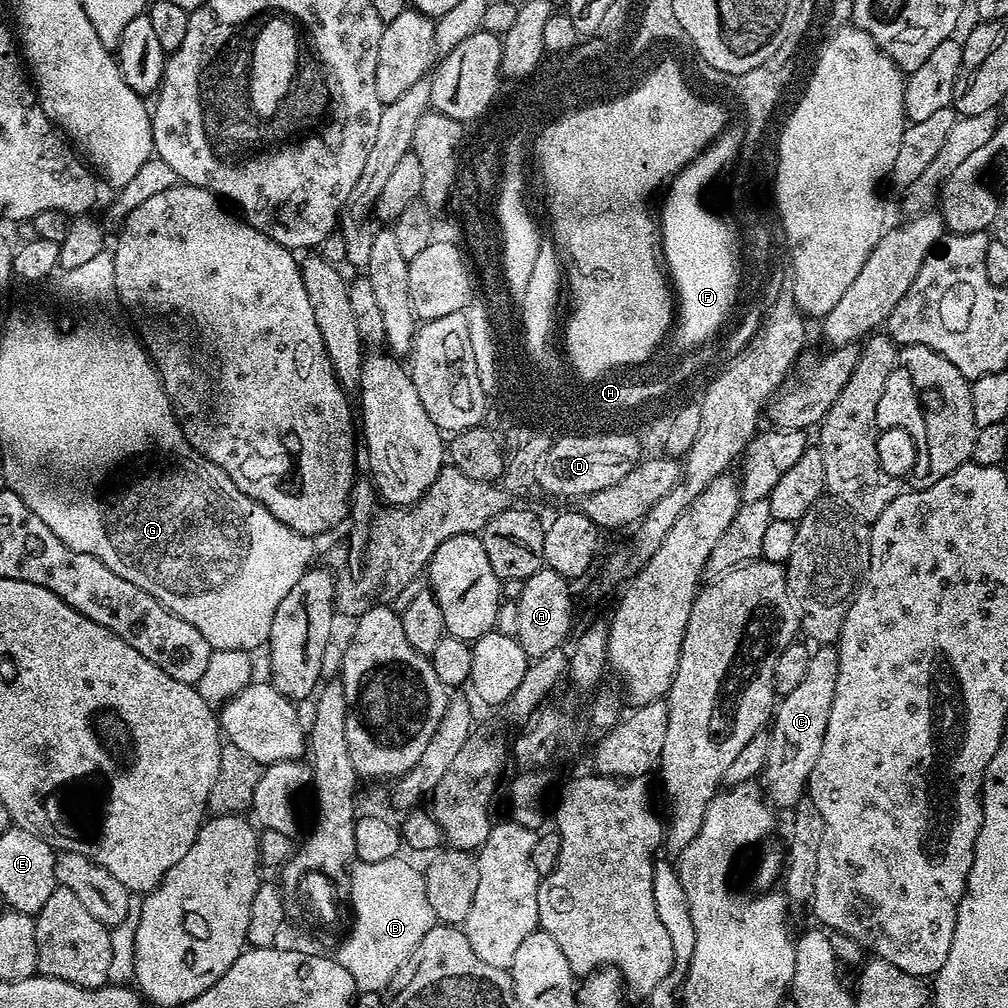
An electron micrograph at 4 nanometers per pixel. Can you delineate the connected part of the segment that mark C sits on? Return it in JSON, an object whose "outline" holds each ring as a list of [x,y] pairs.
{"outline":[[[820,646],[815,649],[810,658],[810,663],[806,665],[806,674],[802,678],[802,682],[794,690],[790,690],[790,694],[786,694],[777,703],[774,709],[774,715],[770,721],[770,731],[768,737],[770,738],[770,754],[766,754],[766,762],[764,763],[764,770],[762,773],[762,787],[770,797],[771,803],[777,809],[791,810],[799,800],[805,799],[806,789],[808,787],[808,779],[814,770],[814,762],[818,762],[818,754],[822,754],[822,738],[826,738],[826,722],[830,722],[830,706],[834,706],[834,686],[838,686],[838,662],[840,661],[839,651],[832,646]]]}

